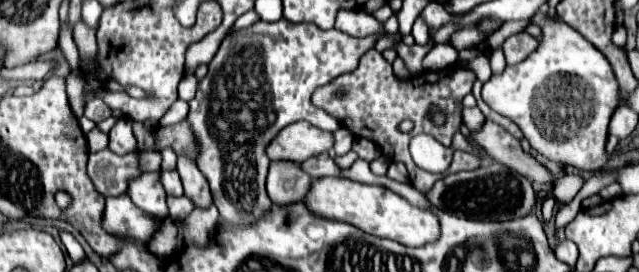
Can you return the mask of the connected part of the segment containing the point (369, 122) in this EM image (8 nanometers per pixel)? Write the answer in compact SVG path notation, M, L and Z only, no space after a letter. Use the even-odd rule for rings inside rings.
M369 50L361 56L359 66L349 72L343 74L325 86L319 86L311 98L311 102L323 110L327 110L333 118L339 120L341 126L345 126L355 138L369 138L371 142L375 142L383 156L387 156L391 162L403 162L407 166L409 172L409 182L411 186L415 186L419 192L429 192L431 186L441 180L445 174L431 174L421 170L409 154L409 140L415 134L431 134L435 140L439 140L443 146L451 146L453 134L459 132L461 128L461 100L471 92L471 86L475 82L475 72L465 68L463 64L453 64L445 70L439 72L423 72L419 76L407 78L407 80L399 80L393 70L391 64L377 52L377 50ZM337 88L345 88L345 96L335 96ZM431 106L439 106L445 116L447 122L445 126L437 128L429 118L427 112ZM401 120L413 120L415 128L409 134L401 134L397 130L397 124Z

